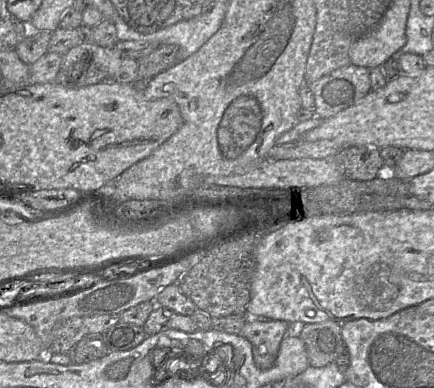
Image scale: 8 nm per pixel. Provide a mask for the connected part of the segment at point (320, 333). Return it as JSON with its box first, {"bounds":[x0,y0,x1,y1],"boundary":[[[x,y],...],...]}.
{"bounds":[299,321,345,367],"boundary":[[[335,321],[307,323],[299,337],[303,341],[310,366],[323,367],[335,363],[345,342],[341,334],[341,324]]]}

